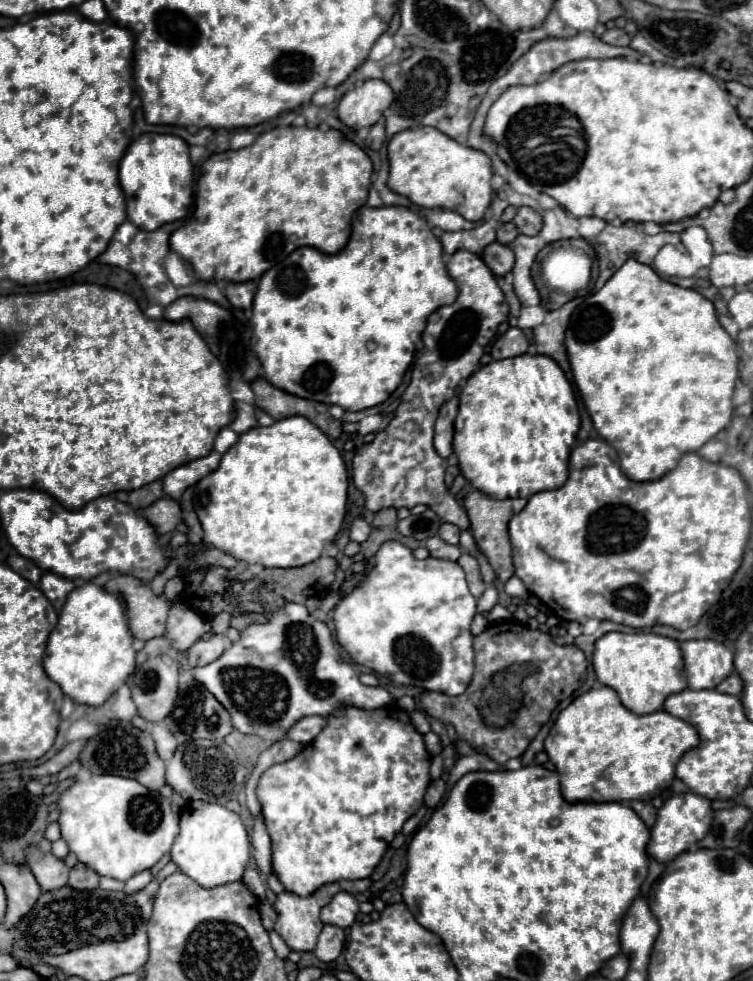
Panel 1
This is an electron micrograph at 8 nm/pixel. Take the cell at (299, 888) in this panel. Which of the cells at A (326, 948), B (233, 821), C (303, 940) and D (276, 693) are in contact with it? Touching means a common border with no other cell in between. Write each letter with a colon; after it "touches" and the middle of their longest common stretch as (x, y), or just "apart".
A: apart
B: apart
C: touches (324, 884)
D: touches (357, 706)

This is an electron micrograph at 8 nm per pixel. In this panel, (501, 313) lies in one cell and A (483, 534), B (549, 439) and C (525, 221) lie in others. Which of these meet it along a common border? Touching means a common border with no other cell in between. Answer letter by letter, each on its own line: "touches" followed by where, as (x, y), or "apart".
A: touches (466, 513)
B: touches (467, 379)
C: apart

